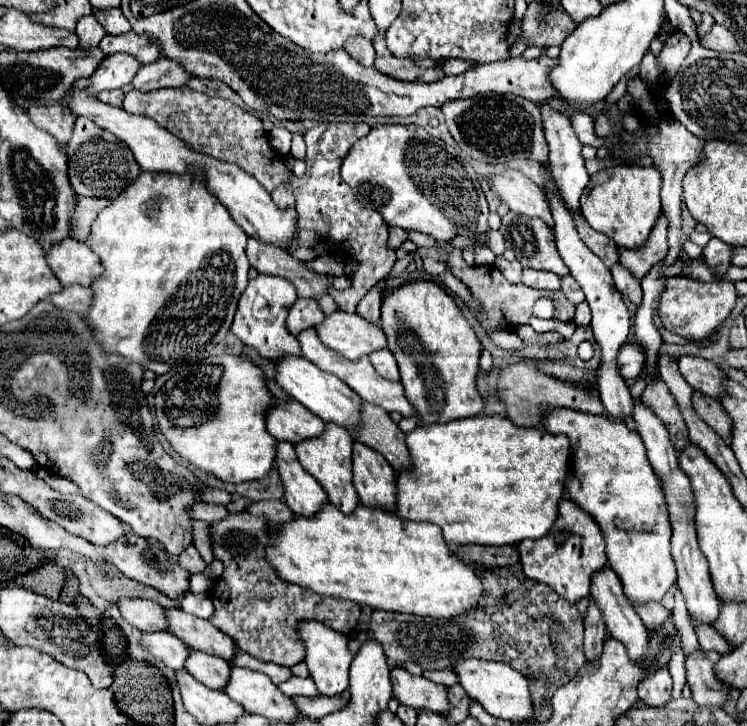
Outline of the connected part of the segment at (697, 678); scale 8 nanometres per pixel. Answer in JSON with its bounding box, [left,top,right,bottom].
[685,649,727,705]

